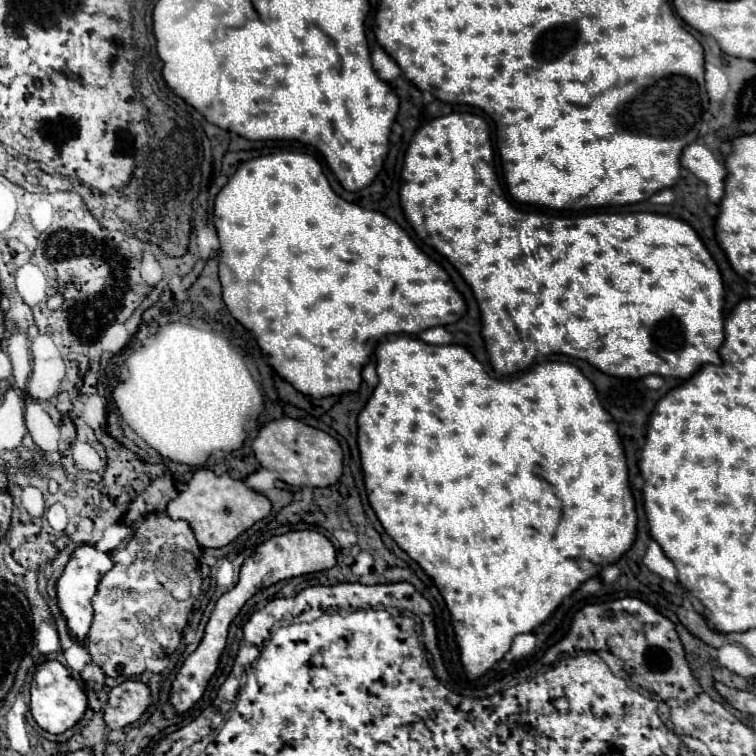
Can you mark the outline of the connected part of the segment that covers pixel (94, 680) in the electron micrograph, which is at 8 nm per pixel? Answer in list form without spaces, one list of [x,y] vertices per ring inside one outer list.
[[[87,663],[85,667],[83,667],[83,671],[81,671],[81,677],[85,679],[85,683],[89,685],[89,687],[93,687],[93,689],[103,689],[103,685],[105,685],[105,675],[103,675],[103,671],[101,671],[101,667],[99,665],[95,665],[95,663]]]

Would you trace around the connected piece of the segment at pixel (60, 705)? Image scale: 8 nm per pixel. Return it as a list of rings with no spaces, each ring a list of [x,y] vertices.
[[[45,661],[37,665],[37,671],[31,681],[31,715],[41,729],[51,735],[61,735],[77,725],[89,707],[85,689],[73,679],[71,671],[59,661]]]

